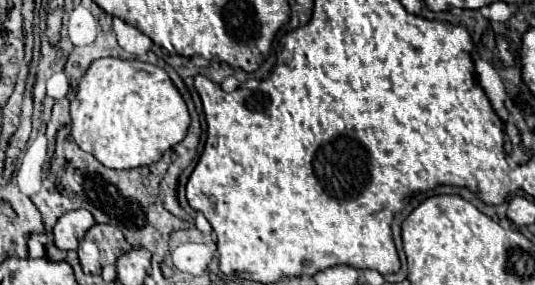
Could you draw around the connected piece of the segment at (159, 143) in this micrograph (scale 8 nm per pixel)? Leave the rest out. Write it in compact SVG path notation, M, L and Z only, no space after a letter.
M114 57L96 59L88 67L70 103L70 115L76 145L110 169L136 169L156 163L186 137L190 125L186 103L164 69Z

